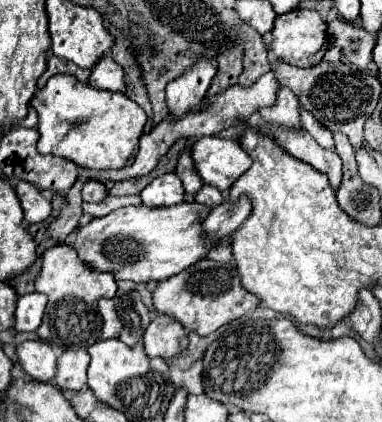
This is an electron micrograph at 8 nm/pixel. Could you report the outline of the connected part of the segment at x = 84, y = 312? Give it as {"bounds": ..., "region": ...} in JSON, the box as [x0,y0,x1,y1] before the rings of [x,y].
{"bounds":[34,244,118,352],"region":[[[58,244],[44,252],[42,270],[36,276],[34,286],[36,292],[48,296],[46,314],[36,334],[40,340],[50,342],[58,352],[74,348],[90,348],[100,338],[102,316],[96,310],[96,302],[100,298],[114,298],[118,290],[114,276],[84,266],[84,262],[78,260],[76,250],[68,244]]]}

